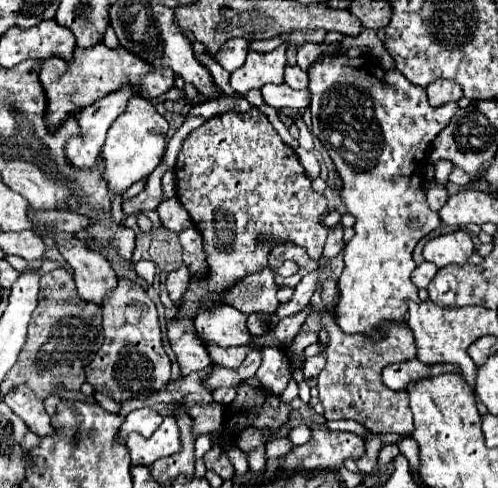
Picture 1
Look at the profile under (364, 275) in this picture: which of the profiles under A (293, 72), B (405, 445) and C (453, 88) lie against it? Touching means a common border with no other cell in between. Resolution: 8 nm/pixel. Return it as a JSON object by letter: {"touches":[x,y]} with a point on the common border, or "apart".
{"A":{"touches":[308,79]},"B":"apart","C":{"touches":[437,105]}}

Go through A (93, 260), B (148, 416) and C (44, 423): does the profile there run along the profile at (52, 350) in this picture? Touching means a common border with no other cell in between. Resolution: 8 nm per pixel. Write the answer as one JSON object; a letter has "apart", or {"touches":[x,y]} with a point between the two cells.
{"A":{"touches":[82,298]},"B":"apart","C":{"touches":[27,388]}}

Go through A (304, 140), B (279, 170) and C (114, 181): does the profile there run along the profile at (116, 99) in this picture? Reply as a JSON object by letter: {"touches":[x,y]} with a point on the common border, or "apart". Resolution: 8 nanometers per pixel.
{"A":"apart","B":"apart","C":{"touches":[115,119]}}

